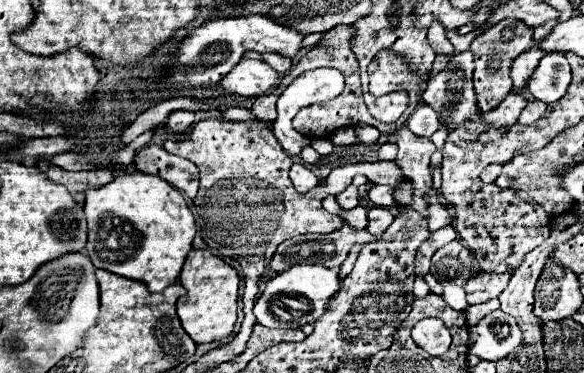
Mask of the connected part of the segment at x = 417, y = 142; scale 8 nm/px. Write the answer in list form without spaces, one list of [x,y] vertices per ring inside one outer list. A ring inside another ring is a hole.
[[[405,125],[387,135],[387,143],[399,147],[395,163],[401,167],[407,181],[413,183],[411,203],[399,205],[399,209],[413,209],[421,217],[429,217],[429,189],[431,189],[431,169],[429,159],[435,153],[435,145],[427,137],[413,135]]]

